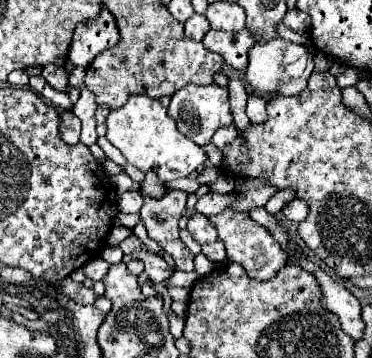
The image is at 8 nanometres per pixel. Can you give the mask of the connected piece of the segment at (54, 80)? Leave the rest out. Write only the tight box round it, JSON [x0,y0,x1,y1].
[42,65,68,93]

